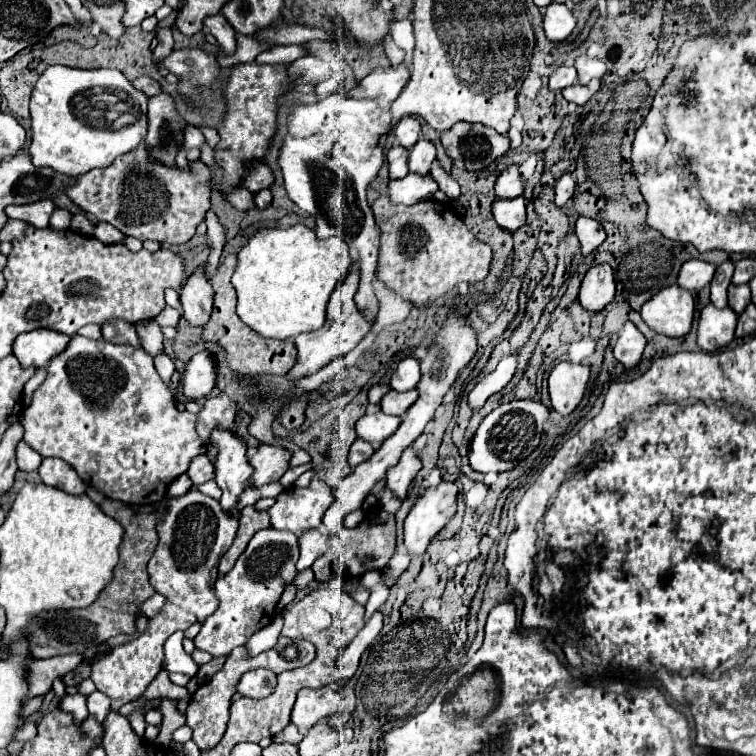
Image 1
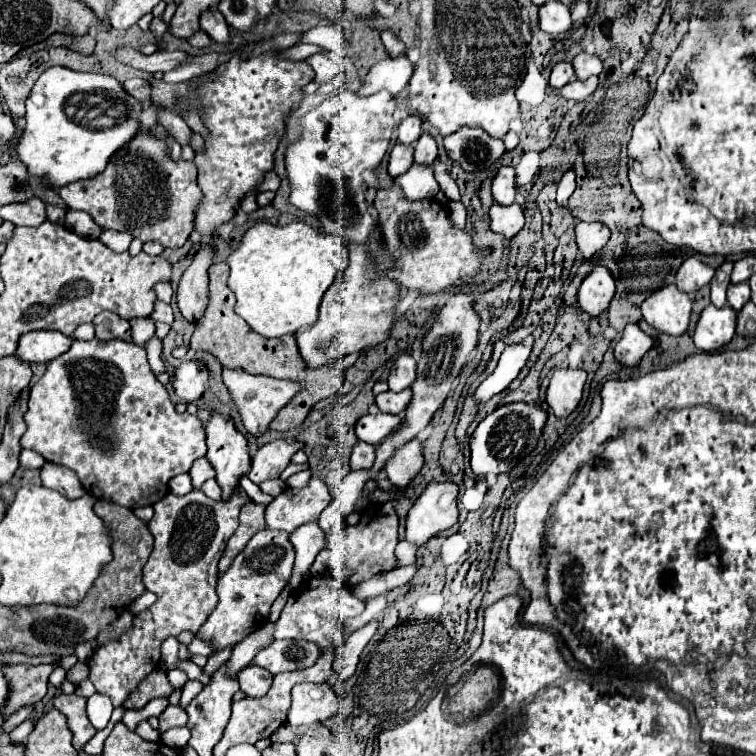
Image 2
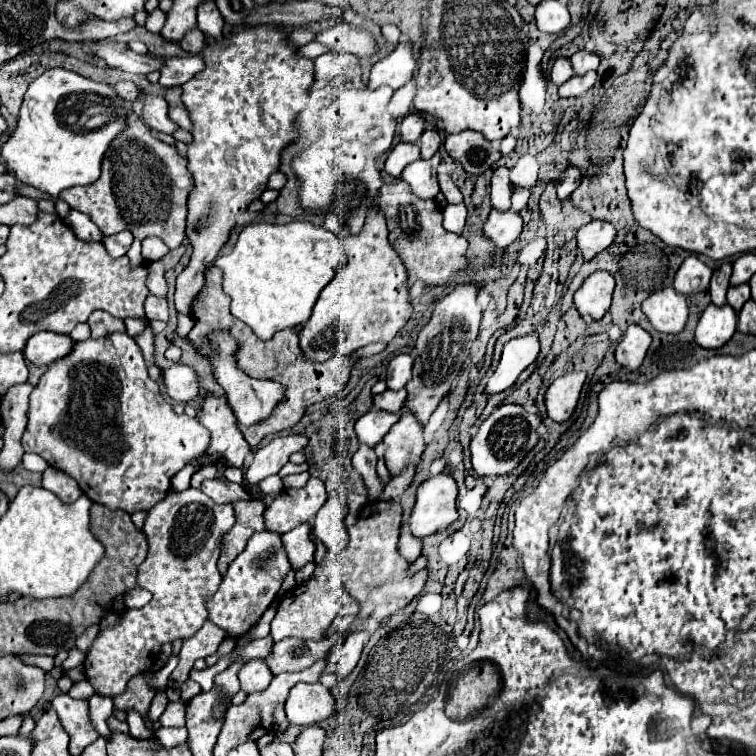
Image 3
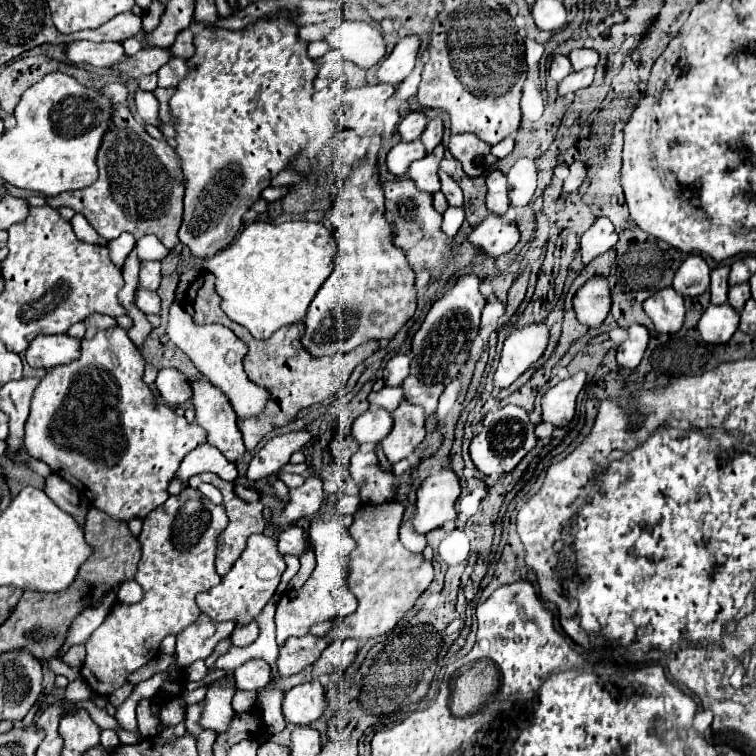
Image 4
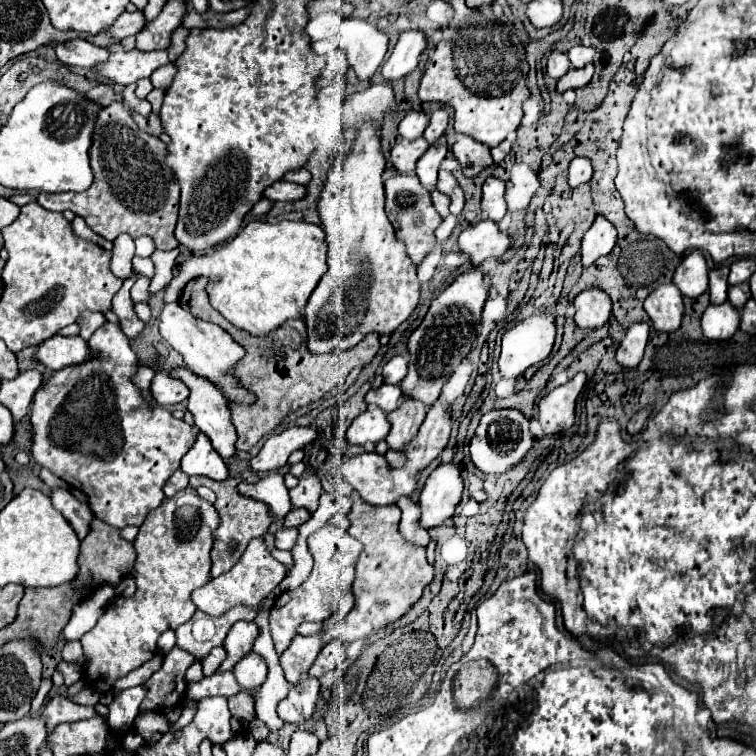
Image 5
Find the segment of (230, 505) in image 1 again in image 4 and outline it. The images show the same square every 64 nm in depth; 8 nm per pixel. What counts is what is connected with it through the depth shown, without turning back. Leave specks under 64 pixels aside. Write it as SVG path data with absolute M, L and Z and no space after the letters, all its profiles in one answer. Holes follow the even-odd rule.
M190 380L194 388L196 424L208 430L208 444L216 446L230 462L246 454L242 434L236 426L236 412L226 396L208 380Z

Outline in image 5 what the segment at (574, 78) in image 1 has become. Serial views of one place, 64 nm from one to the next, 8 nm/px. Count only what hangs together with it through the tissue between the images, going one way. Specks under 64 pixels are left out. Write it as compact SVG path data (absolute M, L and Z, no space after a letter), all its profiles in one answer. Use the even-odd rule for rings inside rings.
M552 52L548 56L548 66L546 66L546 72L550 78L554 80L560 80L566 72L570 70L570 60L566 54L560 54L560 52Z

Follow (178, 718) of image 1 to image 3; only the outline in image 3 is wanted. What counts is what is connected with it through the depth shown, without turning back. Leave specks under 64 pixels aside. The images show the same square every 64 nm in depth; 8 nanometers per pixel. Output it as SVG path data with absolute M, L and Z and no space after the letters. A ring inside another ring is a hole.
M182 701L169 702L164 714L160 716L162 726L185 726L186 706Z

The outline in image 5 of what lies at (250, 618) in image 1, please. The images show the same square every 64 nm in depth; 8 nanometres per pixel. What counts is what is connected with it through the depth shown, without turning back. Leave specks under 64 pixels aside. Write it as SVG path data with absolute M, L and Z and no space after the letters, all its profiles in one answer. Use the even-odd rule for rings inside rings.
M256 538L256 540L250 540L246 552L242 554L238 564L230 572L218 576L212 582L208 582L206 586L194 590L192 592L192 602L196 604L198 610L202 610L202 612L206 612L210 616L222 616L234 606L258 608L264 602L264 598L282 582L284 576L286 576L284 564L278 562L270 554L264 538Z

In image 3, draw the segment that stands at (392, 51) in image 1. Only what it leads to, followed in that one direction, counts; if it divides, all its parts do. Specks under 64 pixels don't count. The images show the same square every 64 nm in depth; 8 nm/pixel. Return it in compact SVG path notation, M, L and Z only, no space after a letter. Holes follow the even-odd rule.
M384 24L384 26L382 26L382 36L384 36L384 40L386 40L388 44L392 44L394 48L396 48L398 42L400 42L400 30L398 30L394 24Z

